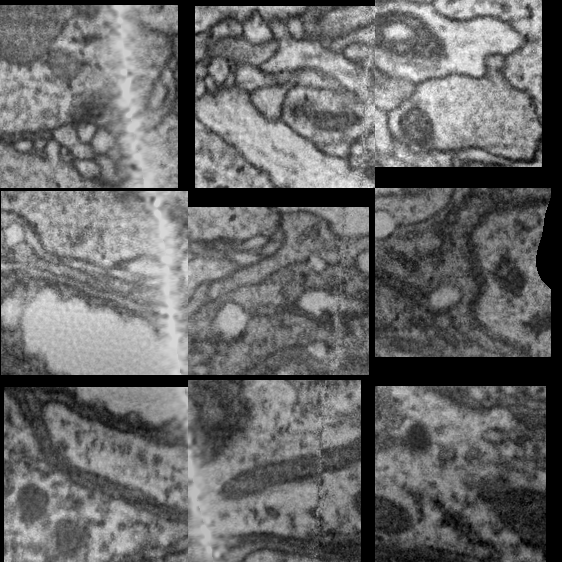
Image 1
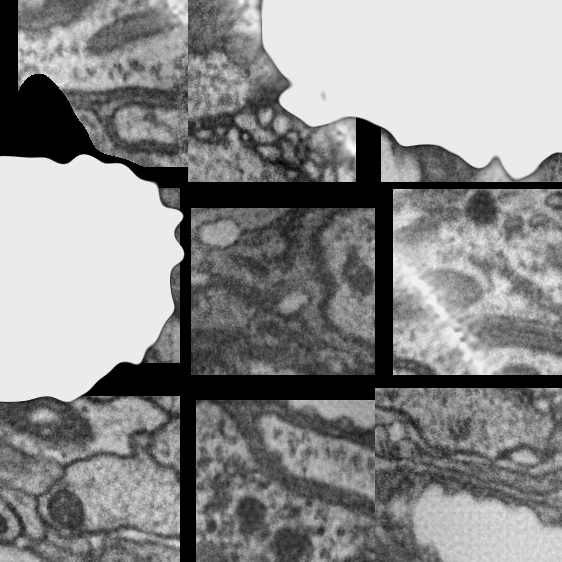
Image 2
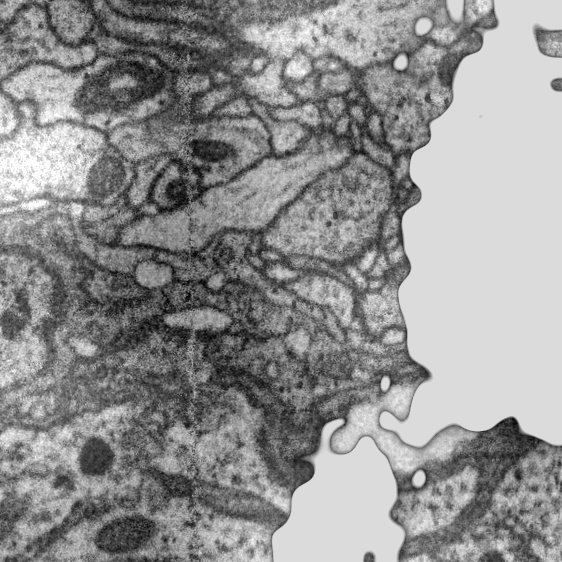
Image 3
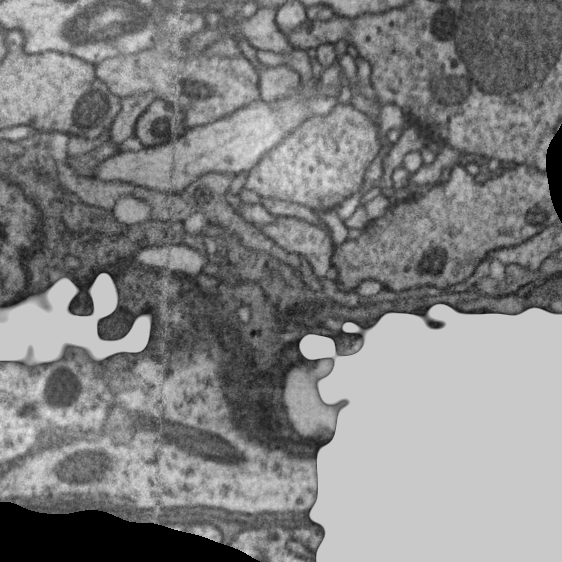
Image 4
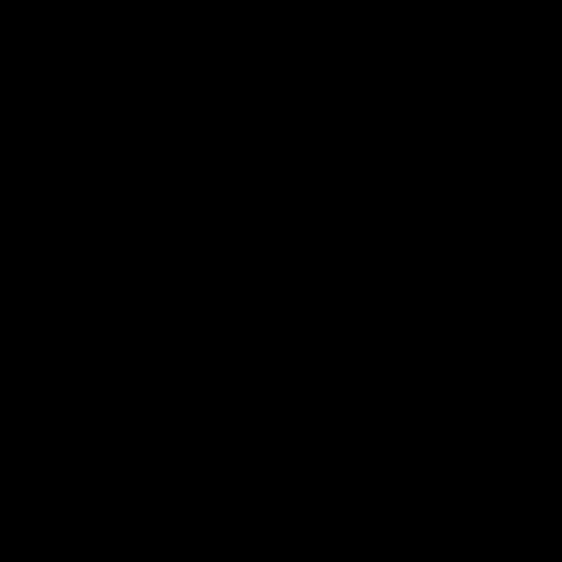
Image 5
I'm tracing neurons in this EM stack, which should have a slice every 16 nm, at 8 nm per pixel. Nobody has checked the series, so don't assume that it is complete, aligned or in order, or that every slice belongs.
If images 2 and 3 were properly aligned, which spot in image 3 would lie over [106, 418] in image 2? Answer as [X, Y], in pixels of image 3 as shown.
[64, 85]

